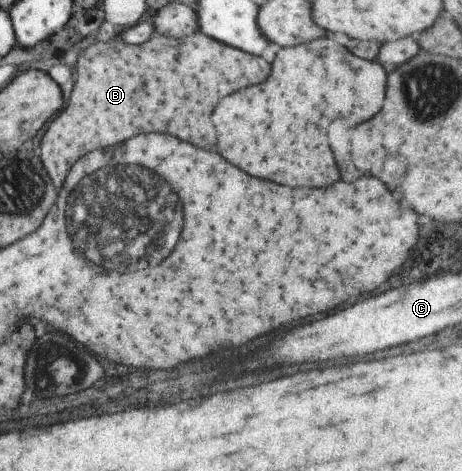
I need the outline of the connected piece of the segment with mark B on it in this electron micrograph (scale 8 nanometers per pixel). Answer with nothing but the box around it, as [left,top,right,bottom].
[40,32,270,190]

